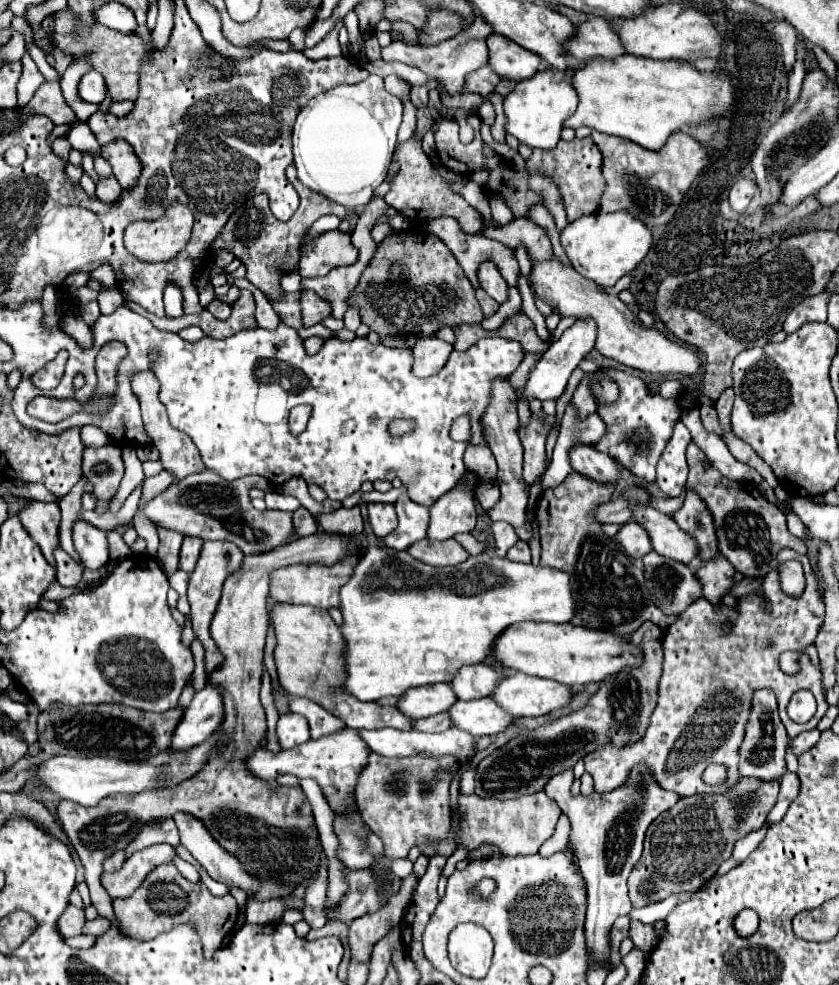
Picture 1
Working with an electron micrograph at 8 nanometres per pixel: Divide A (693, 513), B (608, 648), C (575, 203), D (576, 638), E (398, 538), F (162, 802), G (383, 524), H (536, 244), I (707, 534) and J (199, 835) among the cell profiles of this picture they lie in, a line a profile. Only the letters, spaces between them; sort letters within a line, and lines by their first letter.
A I
B D
C
E
F
G
H
J

